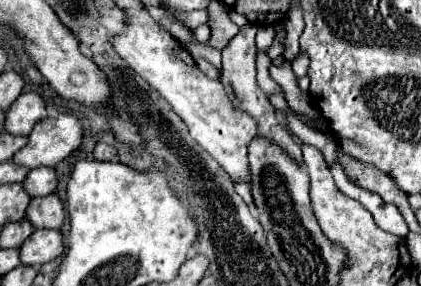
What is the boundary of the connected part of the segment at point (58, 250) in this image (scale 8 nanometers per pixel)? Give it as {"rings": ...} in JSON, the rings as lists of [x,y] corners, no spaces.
{"rings":[[[35,229],[31,237],[19,247],[19,259],[25,265],[41,267],[63,253],[61,233],[55,229]]]}

